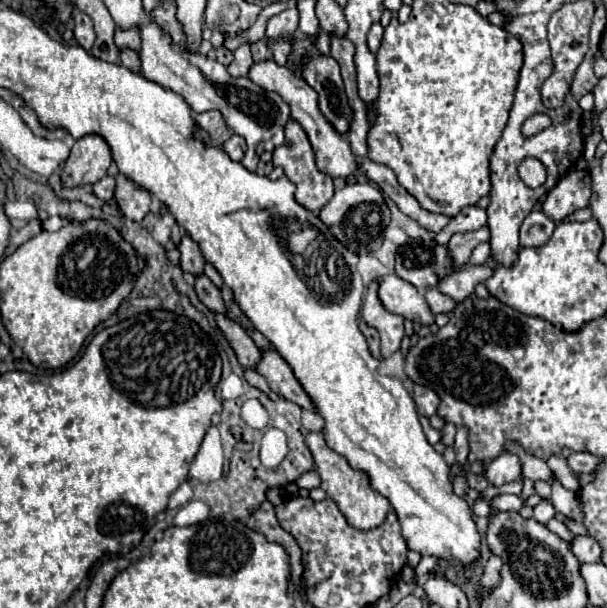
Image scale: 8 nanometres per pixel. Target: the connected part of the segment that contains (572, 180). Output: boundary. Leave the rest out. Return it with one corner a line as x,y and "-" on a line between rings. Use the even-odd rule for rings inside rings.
574,169
566,177
558,181
558,185
548,191
546,201
542,203
542,211
554,221
560,223
568,215
578,209
588,207
590,203
590,171
588,169

